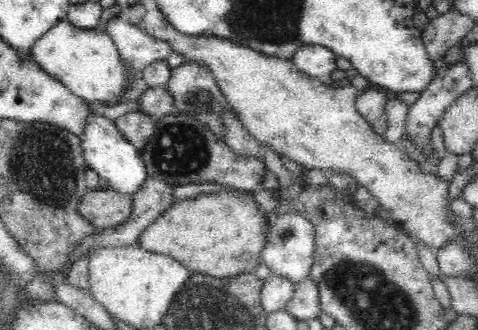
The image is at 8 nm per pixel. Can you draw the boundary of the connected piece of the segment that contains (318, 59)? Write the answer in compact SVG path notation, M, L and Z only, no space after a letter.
M301 45L292 56L295 66L313 78L329 75L336 69L337 55L325 45Z

